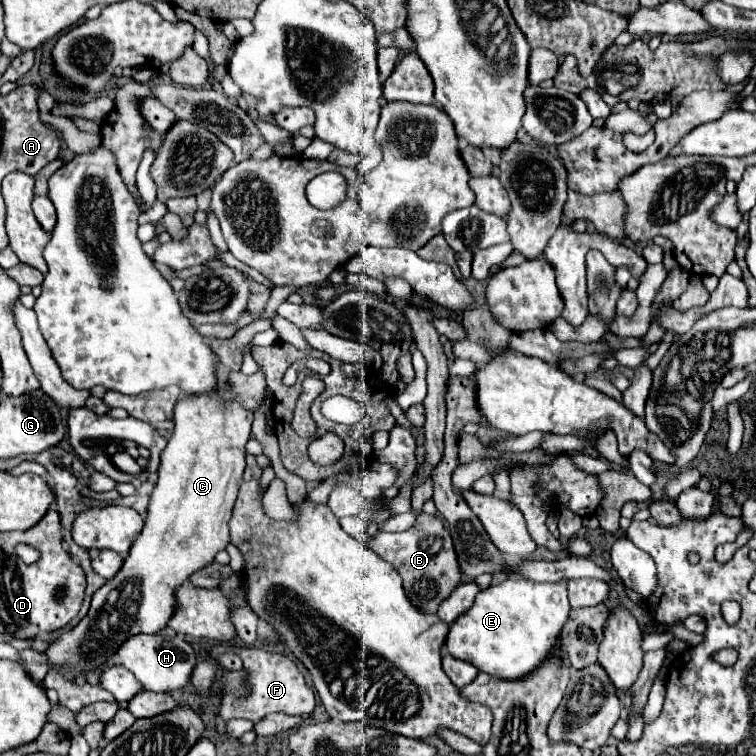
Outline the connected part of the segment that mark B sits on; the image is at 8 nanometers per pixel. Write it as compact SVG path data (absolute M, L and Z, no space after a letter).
M421 512L409 530L395 534L379 532L375 538L371 538L367 546L373 548L373 552L377 552L383 560L393 564L393 568L403 578L403 588L409 600L427 614L435 614L439 604L451 594L451 590L459 586L461 572L459 572L453 540L445 530L441 518L437 516L429 516Z

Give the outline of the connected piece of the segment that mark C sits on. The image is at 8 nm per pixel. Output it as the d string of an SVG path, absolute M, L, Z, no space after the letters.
M221 382L221 388L211 396L179 400L173 418L175 428L161 454L159 480L149 500L149 516L123 568L95 592L87 616L45 650L49 668L63 664L69 680L105 664L127 638L161 632L175 614L177 588L199 568L213 564L215 554L231 542L229 520L245 470L245 444L251 436L253 414L239 402L223 400L221 390L225 386Z

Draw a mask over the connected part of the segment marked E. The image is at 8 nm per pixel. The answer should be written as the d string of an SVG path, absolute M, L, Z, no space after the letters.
M507 578L495 586L489 586L487 590L481 590L463 616L459 616L449 630L447 636L447 650L451 656L471 662L481 672L487 672L493 678L499 680L519 680L535 672L551 654L553 648L561 644L561 632L563 624L569 618L569 600L567 600L567 582L555 582L555 584L537 584L527 578Z

